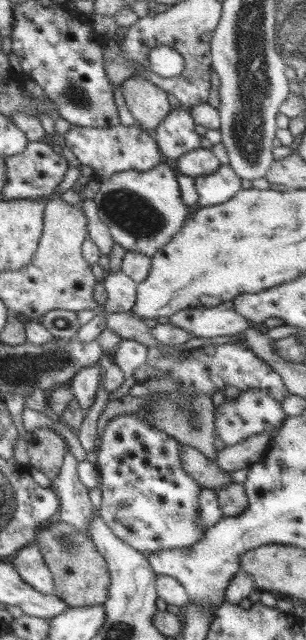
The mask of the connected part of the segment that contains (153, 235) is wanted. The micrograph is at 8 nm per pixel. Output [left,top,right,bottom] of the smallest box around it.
[93,162,191,257]

